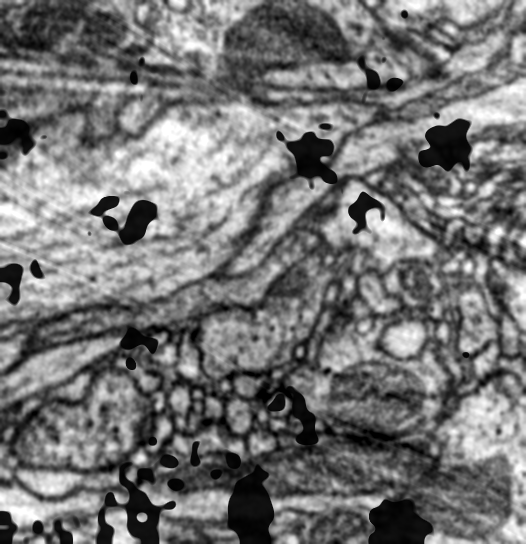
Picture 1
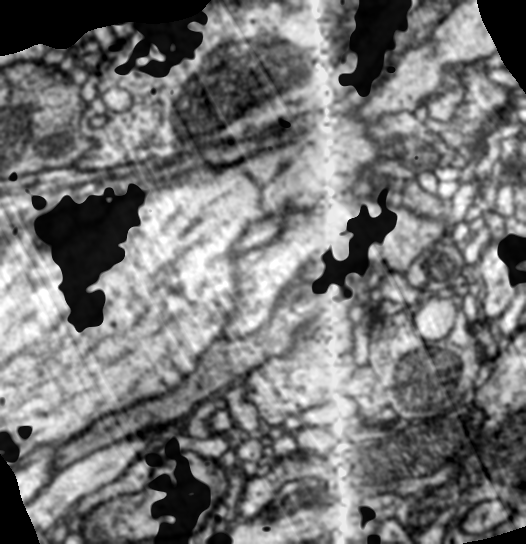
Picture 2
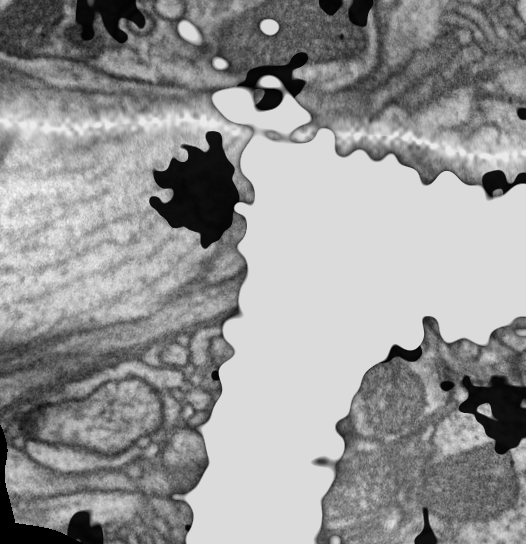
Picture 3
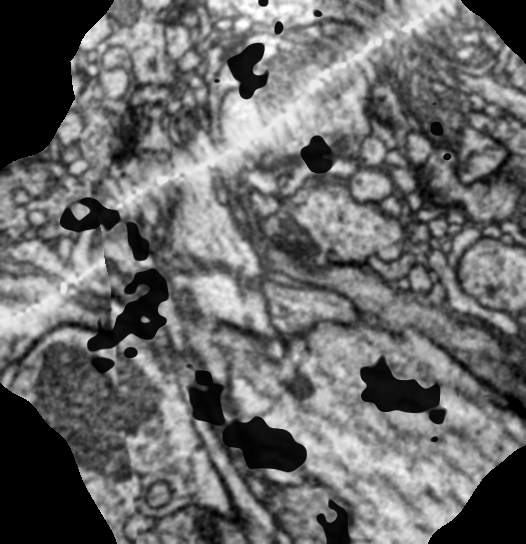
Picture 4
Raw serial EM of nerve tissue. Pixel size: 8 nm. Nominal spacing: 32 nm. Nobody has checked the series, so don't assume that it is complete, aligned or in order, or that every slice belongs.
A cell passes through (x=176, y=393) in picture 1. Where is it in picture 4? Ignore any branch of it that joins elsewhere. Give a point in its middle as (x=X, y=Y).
(x=438, y=229)

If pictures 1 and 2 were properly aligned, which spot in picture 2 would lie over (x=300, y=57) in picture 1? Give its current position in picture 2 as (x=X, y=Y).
(x=254, y=97)

